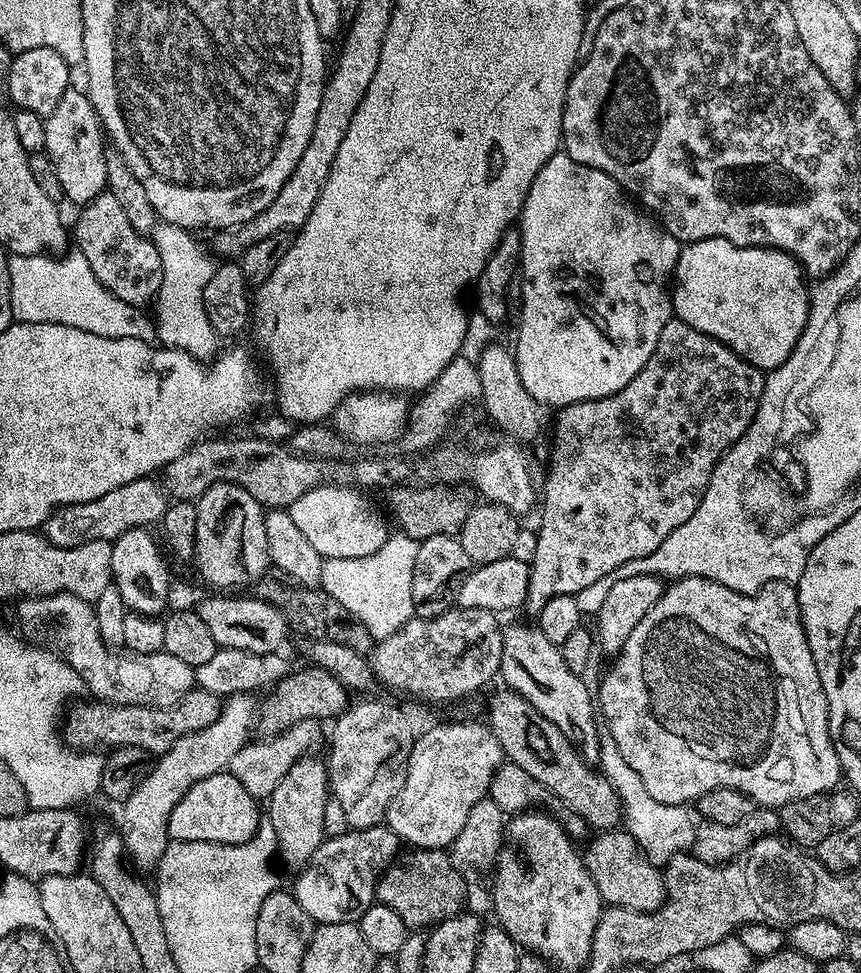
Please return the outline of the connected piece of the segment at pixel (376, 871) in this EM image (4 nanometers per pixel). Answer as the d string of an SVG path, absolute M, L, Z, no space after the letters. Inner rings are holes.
M383 823L327 837L314 850L306 867L295 873L294 895L298 906L302 906L317 925L360 921L376 900L376 884L401 852L402 841Z

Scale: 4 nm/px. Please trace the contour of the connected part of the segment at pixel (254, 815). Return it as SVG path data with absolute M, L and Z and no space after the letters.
M225 770L202 782L194 782L182 802L170 810L168 819L169 841L214 842L215 844L241 844L250 839L258 830L262 819L262 808L255 796L234 778L231 771Z

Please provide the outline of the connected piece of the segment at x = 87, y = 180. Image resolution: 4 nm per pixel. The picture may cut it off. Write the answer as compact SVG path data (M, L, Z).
M69 86L66 94L62 94L58 101L58 106L54 106L54 110L45 119L44 125L44 152L50 158L50 162L54 162L54 170L58 170L58 182L62 182L64 200L73 200L76 206L89 204L108 188L108 184L104 161L106 136L87 91L80 89L79 92L76 86Z

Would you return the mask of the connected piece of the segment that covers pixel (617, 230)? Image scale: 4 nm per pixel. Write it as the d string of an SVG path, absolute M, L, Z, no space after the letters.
M563 150L555 152L548 159L546 166L538 170L530 186L530 194L525 202L528 205L528 216L521 212L518 217L520 234L518 280L519 283L524 283L524 293L520 296L520 329L516 332L514 355L518 374L522 378L522 386L526 386L526 390L541 406L553 404L553 409L559 410L565 408L567 404L606 398L622 390L622 386L626 386L626 382L630 382L630 378L634 378L634 374L638 374L638 370L646 366L650 354L654 354L654 346L658 346L658 334L662 334L662 326L666 326L666 322L673 319L670 277L675 273L676 263L680 257L681 241L675 240L671 234L665 232L651 215L641 211L635 203L628 204L627 199L629 200L629 197L624 189L614 178L610 178L610 174L586 166L582 162L574 162L574 158L570 158Z

